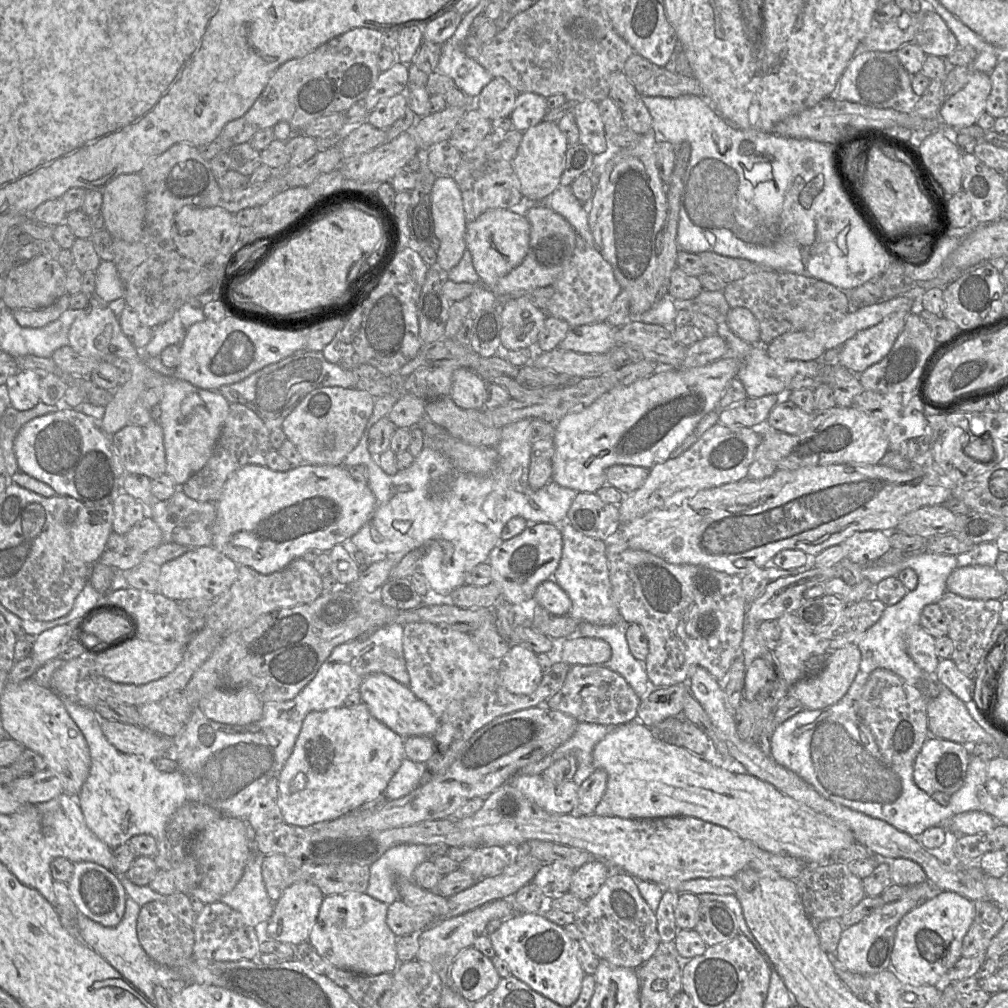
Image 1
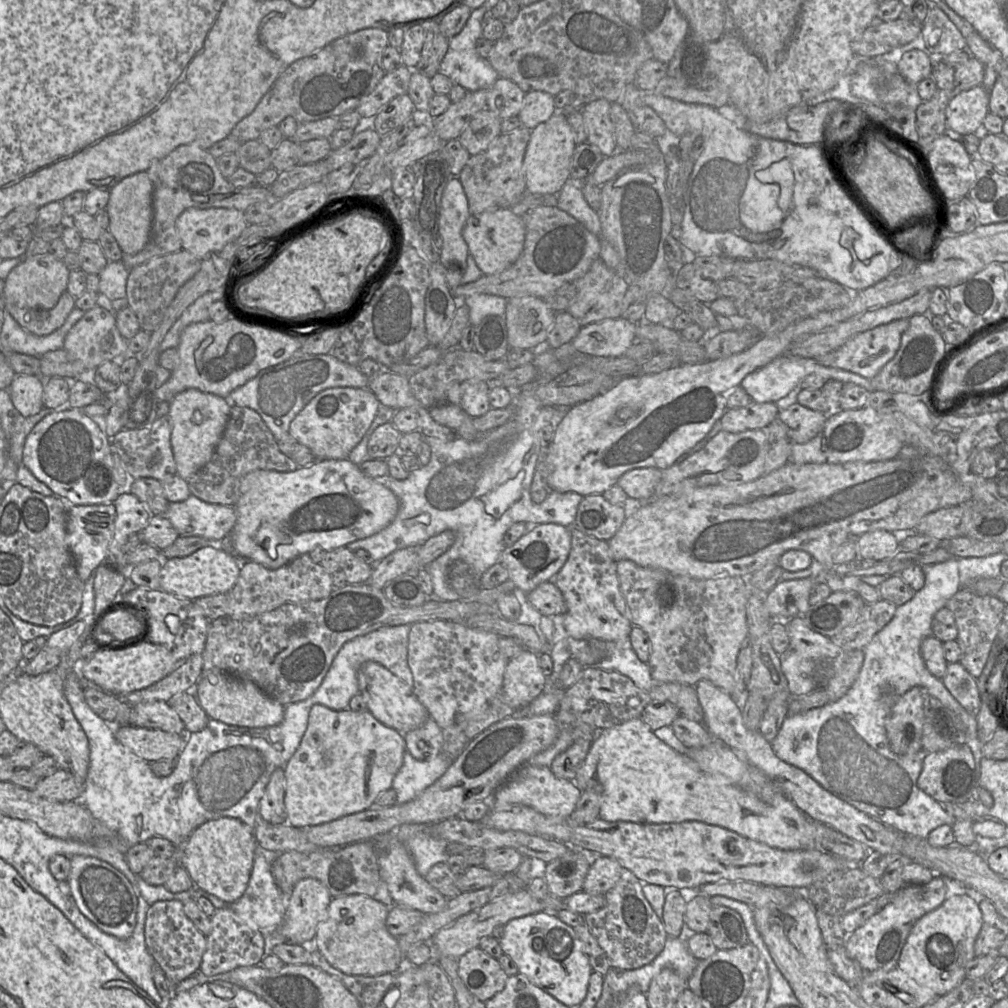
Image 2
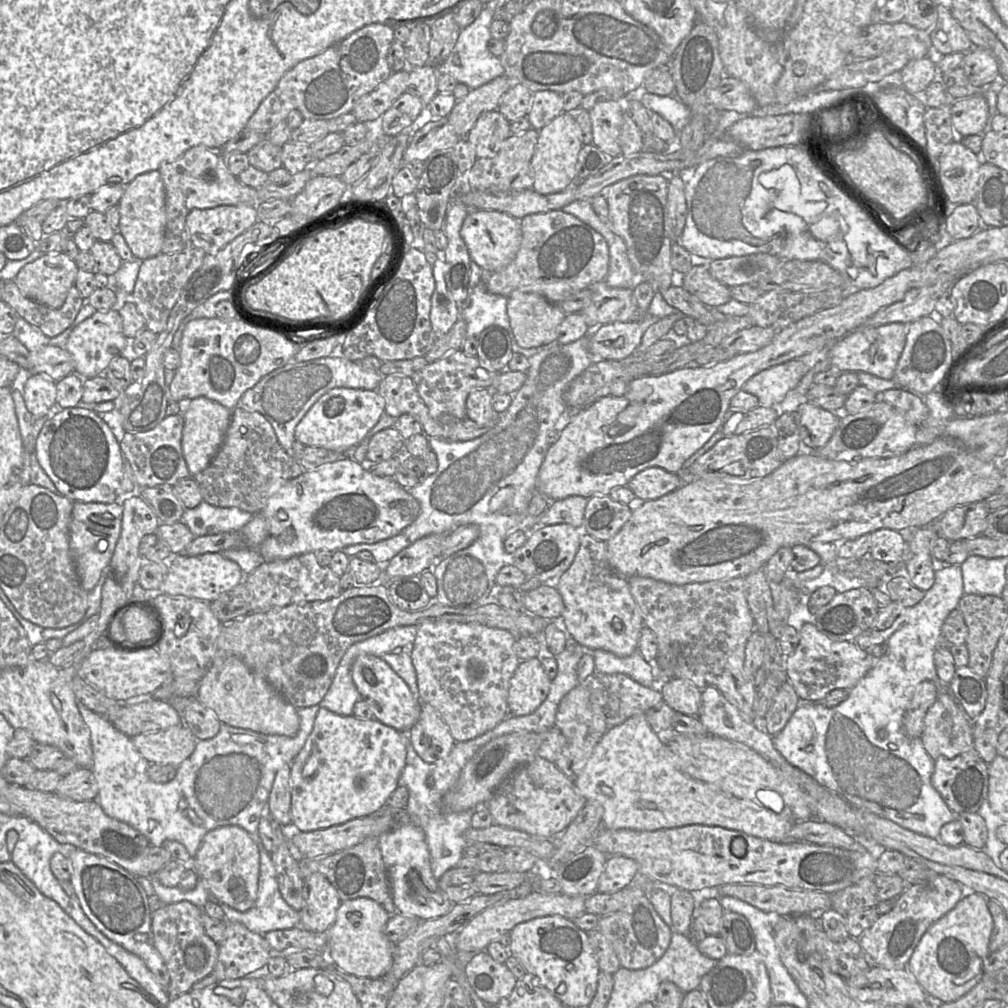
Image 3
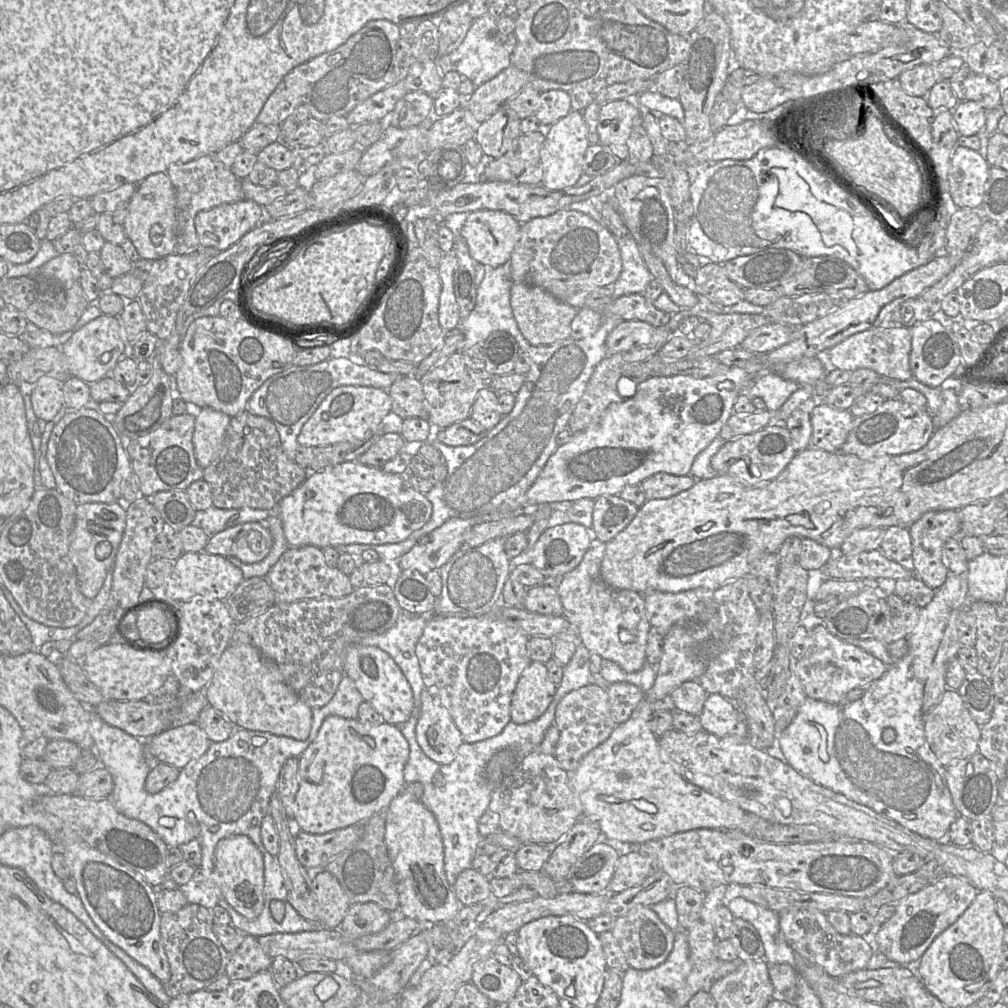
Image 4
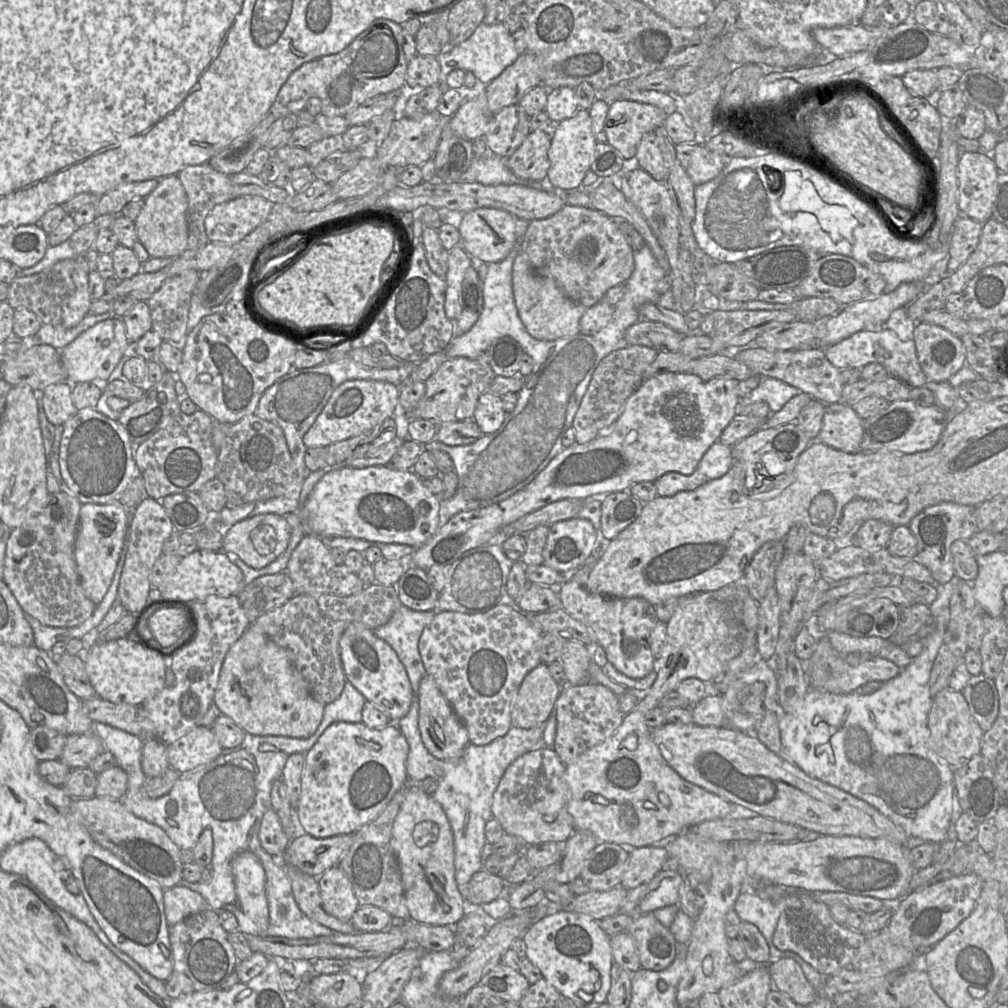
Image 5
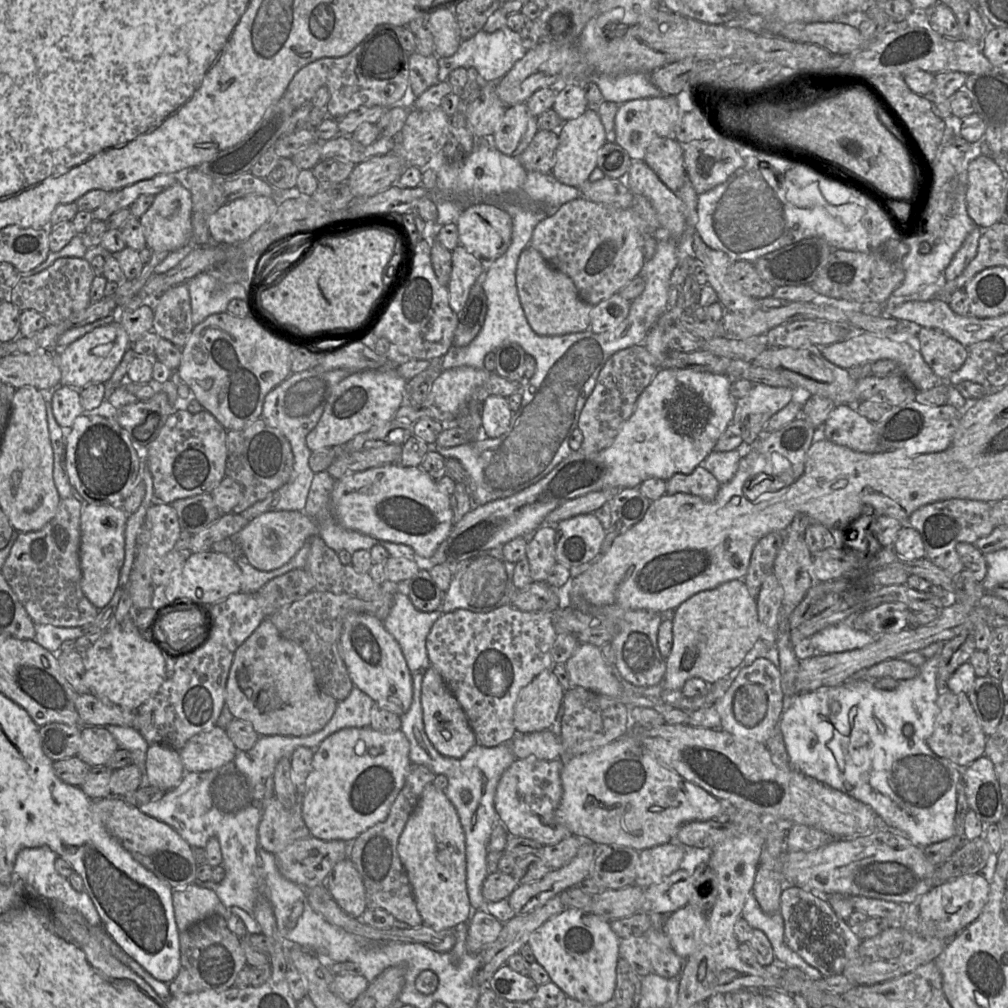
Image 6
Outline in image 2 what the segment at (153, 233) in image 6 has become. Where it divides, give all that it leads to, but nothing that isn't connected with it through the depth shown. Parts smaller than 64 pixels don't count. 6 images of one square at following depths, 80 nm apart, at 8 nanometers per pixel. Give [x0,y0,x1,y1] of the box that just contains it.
[106,171,153,254]

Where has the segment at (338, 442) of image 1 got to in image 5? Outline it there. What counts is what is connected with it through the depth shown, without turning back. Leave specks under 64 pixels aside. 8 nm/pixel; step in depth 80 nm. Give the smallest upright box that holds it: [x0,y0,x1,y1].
[303,380,399,448]

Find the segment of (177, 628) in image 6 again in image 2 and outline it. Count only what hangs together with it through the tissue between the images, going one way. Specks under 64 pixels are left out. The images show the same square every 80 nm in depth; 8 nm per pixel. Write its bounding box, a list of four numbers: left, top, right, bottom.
[94,610,142,641]

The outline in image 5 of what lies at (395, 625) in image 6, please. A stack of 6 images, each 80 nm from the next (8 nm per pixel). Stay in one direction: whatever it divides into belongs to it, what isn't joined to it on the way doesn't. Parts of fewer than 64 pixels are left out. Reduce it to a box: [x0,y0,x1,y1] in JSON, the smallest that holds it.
[373,605,436,694]

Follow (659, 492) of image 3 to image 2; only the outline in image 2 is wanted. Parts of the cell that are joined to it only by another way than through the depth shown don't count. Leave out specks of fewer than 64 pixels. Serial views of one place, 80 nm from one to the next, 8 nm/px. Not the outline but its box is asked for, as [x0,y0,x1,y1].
[617,467,662,502]

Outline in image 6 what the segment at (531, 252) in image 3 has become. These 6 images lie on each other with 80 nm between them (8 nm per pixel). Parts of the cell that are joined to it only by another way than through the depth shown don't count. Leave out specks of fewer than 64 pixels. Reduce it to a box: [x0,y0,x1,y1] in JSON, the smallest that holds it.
[530,194,660,305]

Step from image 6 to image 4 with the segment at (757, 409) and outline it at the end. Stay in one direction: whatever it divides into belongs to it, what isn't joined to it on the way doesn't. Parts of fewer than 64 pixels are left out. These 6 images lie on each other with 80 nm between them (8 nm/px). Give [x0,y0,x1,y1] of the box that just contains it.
[748,371,800,412]

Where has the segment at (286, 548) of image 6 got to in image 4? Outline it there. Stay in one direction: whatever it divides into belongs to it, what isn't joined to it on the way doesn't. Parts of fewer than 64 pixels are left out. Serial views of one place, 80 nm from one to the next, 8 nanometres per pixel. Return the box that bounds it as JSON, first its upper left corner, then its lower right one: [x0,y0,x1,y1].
[204,520,273,564]

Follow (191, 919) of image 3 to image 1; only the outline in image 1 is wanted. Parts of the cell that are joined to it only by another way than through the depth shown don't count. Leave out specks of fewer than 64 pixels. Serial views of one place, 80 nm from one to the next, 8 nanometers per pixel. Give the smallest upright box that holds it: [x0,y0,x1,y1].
[137,901,195,968]

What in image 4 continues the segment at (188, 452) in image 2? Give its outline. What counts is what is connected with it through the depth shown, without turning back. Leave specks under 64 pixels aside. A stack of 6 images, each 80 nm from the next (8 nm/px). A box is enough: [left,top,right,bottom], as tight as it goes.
[193,408,231,469]

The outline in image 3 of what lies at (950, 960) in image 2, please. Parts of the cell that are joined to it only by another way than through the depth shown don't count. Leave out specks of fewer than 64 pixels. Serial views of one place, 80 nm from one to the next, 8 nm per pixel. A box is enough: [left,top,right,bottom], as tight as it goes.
[907,892,993,1003]

